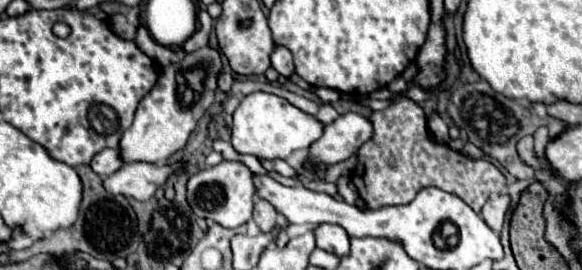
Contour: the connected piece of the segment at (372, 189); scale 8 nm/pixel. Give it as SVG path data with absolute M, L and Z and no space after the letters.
M399 97L389 109L371 111L369 121L373 123L373 137L357 151L357 165L351 173L351 181L369 209L403 205L413 201L421 189L439 187L461 197L479 213L491 195L505 189L505 177L491 161L473 161L449 145L435 141L427 131L423 109L415 101Z

